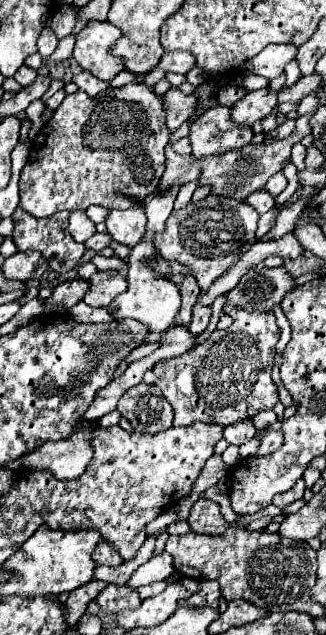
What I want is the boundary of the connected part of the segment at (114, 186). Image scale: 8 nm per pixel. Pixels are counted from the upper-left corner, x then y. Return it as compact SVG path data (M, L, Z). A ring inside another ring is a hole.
M143 81L109 89L99 93L95 99L81 91L67 95L31 143L29 159L21 169L25 205L19 207L33 217L49 217L57 211L85 211L89 205L101 205L105 209L131 209L135 201L143 201L159 189L159 179L165 171L165 145L169 141L165 115L163 95L157 95L153 87ZM71 173L85 173L85 183L79 185Z

